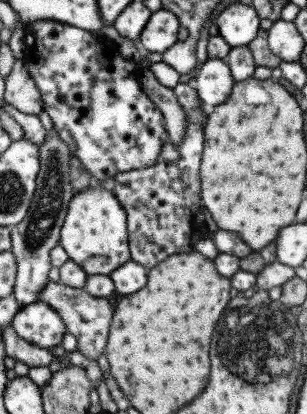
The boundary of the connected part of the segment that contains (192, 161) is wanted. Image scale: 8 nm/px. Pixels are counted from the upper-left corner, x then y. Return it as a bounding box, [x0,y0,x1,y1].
[111,82,212,268]

